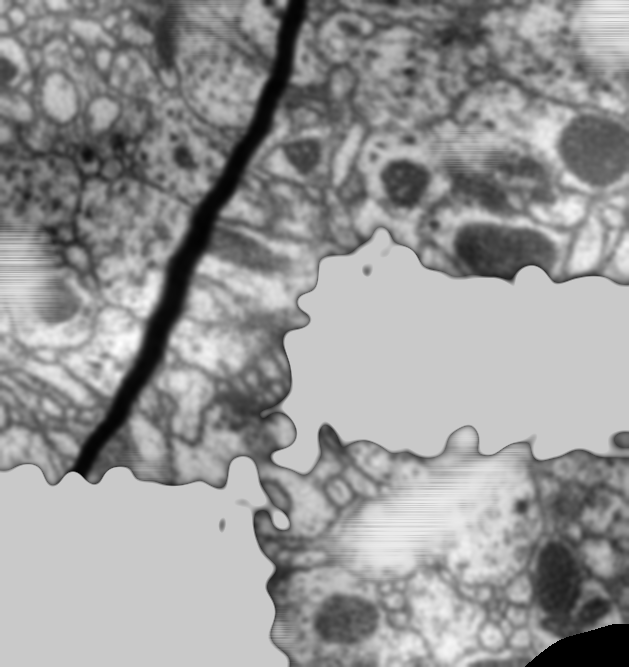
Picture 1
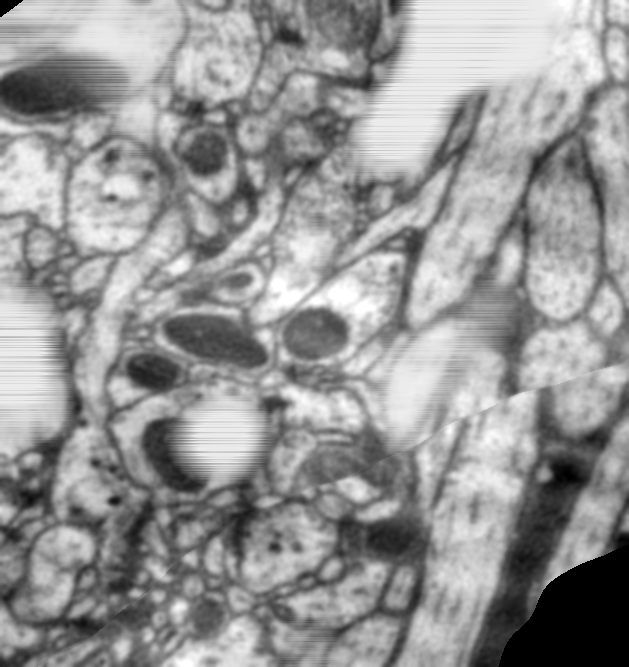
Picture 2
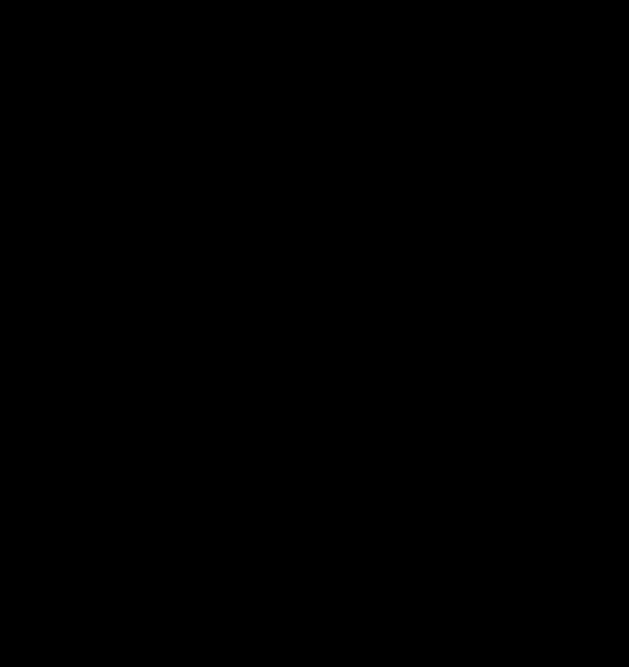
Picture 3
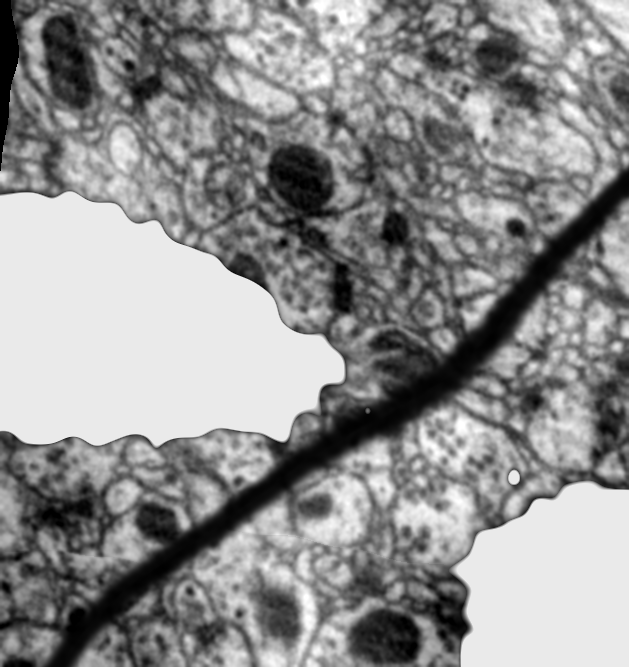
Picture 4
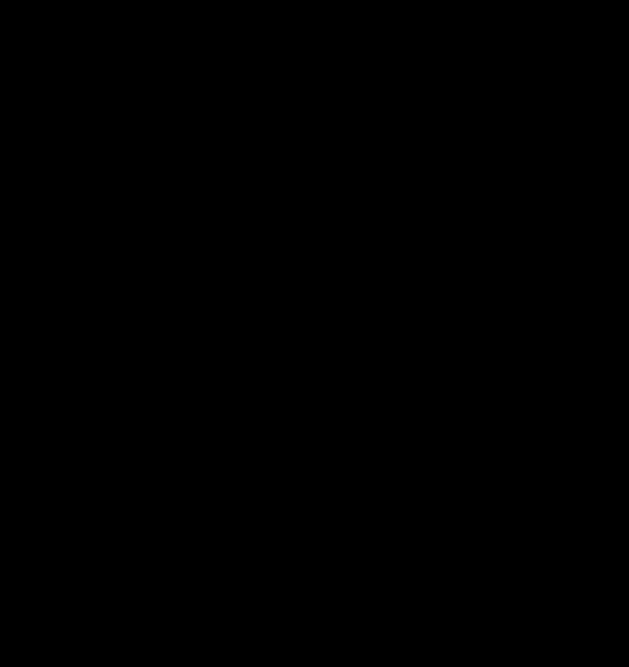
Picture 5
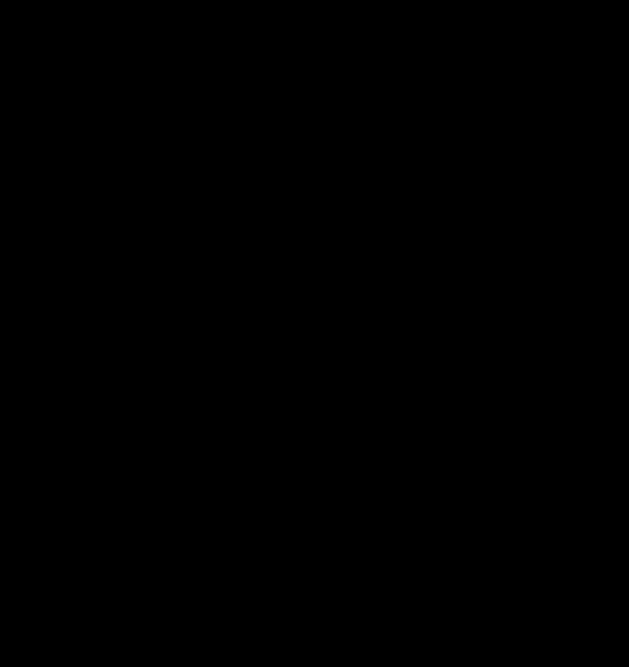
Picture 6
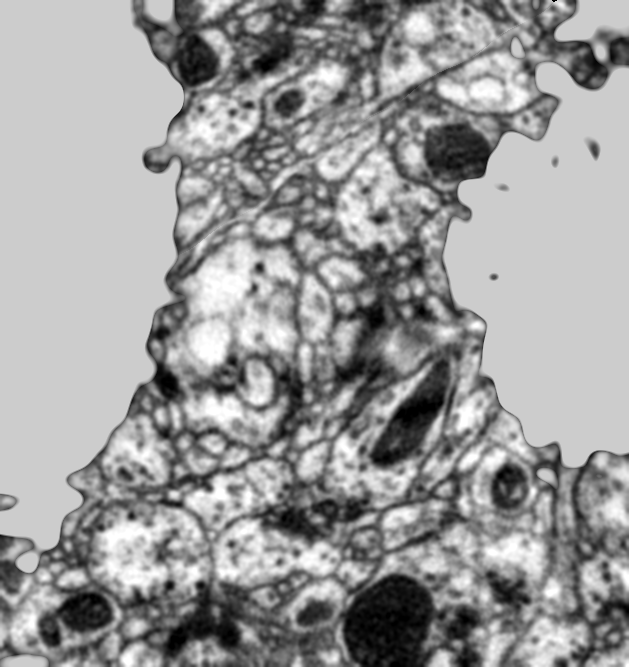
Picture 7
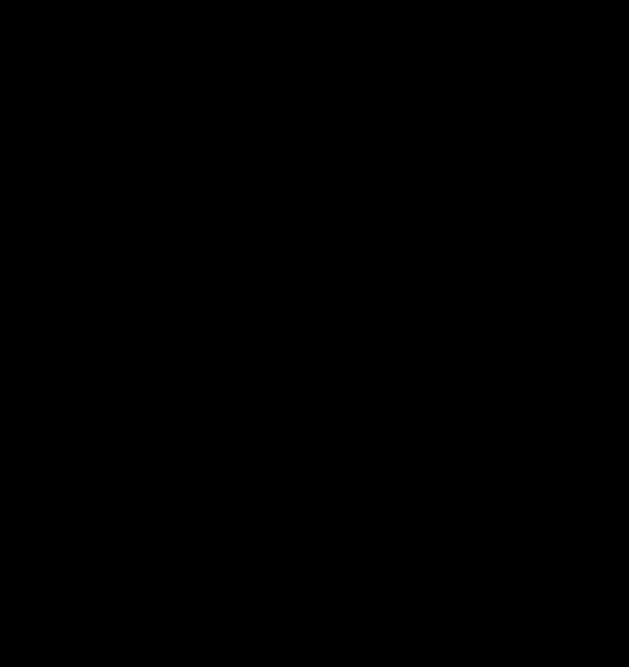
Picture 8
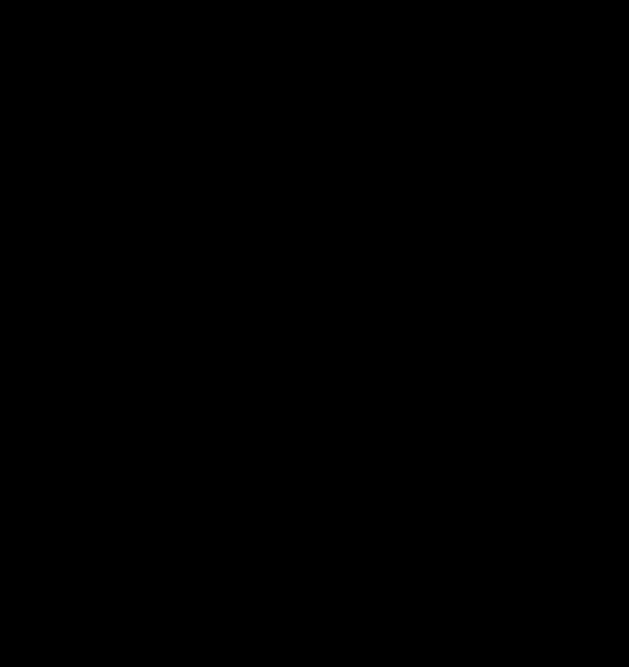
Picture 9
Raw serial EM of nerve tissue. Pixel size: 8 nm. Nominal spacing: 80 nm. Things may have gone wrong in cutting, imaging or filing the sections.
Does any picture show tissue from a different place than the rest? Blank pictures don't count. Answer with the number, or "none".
2

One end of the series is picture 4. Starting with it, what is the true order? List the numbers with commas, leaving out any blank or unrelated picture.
4, 7, 1

